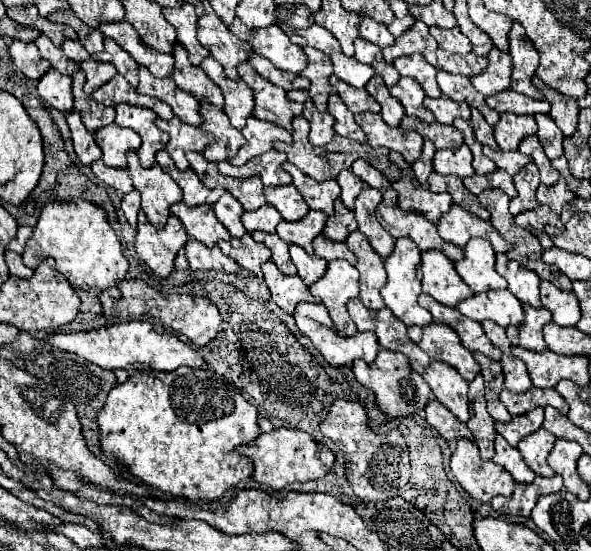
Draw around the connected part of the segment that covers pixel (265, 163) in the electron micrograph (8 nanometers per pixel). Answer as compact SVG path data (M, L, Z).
M270 150L250 162L246 162L244 166L232 166L230 162L222 162L218 164L218 170L224 176L232 176L232 178L250 178L250 176L260 176L264 186L288 186L292 184L290 176L284 172L282 164L286 162L286 156L278 150Z

